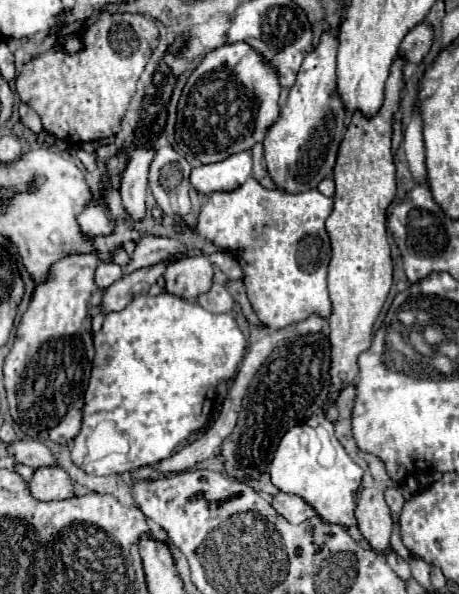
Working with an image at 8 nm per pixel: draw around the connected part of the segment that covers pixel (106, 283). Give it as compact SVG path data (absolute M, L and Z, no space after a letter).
M101 262L99 266L97 266L97 270L95 270L95 284L101 288L101 290L105 290L105 288L109 288L115 280L119 280L123 276L123 272L121 272L121 268L115 264L115 262Z

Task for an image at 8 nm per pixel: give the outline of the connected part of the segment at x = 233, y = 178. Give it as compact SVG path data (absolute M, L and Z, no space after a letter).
M237 152L223 162L193 168L189 182L199 194L233 192L251 176L251 166L251 154Z

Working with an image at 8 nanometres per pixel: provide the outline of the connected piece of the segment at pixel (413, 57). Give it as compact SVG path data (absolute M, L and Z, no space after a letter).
M421 22L403 38L403 42L399 46L399 56L405 62L421 64L431 48L431 42L433 42L433 30L431 30L431 26Z

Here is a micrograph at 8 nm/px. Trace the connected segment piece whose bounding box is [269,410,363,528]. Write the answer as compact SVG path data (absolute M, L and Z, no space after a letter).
M325 410L317 416L309 418L301 426L293 426L281 438L273 462L269 466L271 482L285 494L293 494L303 498L317 516L327 524L339 526L357 526L355 506L357 506L357 490L363 480L363 468L355 464L345 448L335 438L333 422L329 422Z

